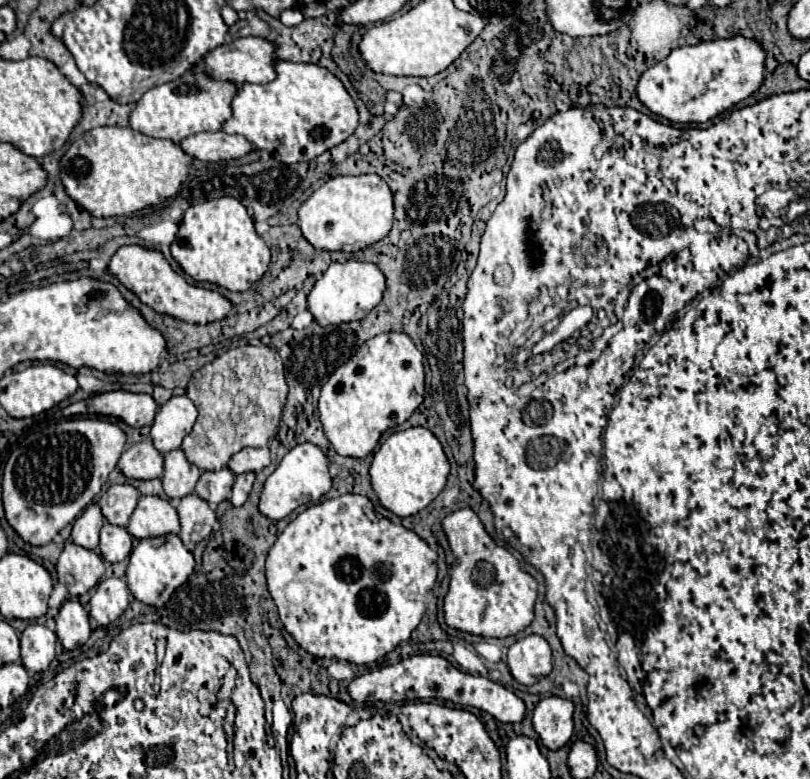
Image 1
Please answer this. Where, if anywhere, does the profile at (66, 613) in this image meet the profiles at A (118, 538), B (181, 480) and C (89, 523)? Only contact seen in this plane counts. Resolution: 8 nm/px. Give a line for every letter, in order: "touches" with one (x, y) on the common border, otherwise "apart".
A: apart
B: apart
C: apart

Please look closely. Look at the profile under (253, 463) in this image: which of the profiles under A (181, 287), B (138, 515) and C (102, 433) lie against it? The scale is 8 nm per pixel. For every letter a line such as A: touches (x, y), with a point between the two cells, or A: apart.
A: apart
B: apart
C: apart

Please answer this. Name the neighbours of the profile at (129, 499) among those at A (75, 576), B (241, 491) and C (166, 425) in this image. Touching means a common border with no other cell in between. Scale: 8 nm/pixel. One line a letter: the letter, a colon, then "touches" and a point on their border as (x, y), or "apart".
A: apart
B: apart
C: apart

